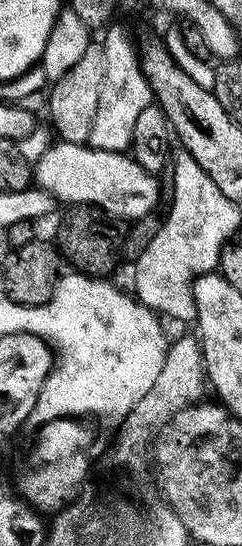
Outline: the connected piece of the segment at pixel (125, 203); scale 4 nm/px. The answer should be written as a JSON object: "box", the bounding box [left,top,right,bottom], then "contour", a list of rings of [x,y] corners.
{"box":[35,140,157,223],"contour":[[[58,140],[35,162],[35,181],[58,202],[79,205],[98,205],[110,218],[122,217],[135,223],[141,217],[150,216],[157,205],[157,180],[154,174],[133,160],[128,152],[112,153],[94,149],[92,145],[76,145]]]}

